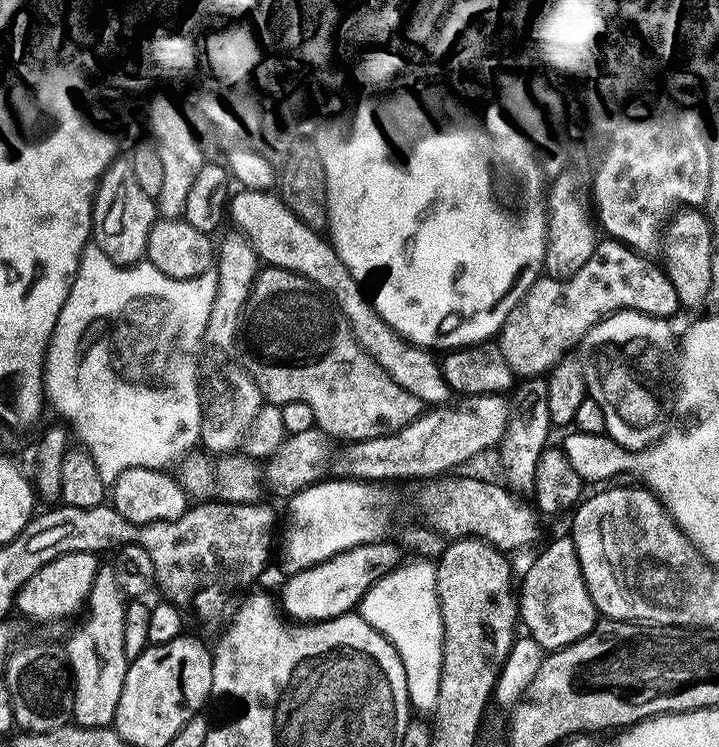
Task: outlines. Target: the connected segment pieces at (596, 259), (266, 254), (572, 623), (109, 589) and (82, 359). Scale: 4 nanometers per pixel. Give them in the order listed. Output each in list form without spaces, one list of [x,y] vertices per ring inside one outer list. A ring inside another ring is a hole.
[[[604,238],[597,243],[594,254],[590,258],[590,262],[586,262],[586,266],[582,266],[582,270],[578,270],[578,274],[574,274],[570,279],[556,280],[552,276],[545,275],[543,278],[536,280],[534,286],[529,288],[528,293],[525,294],[522,303],[513,311],[512,315],[509,316],[508,321],[504,323],[504,327],[498,336],[498,347],[500,351],[503,352],[506,360],[510,362],[517,377],[540,378],[551,372],[561,360],[565,359],[573,350],[576,350],[576,347],[583,342],[584,335],[586,335],[587,332],[589,335],[601,320],[605,320],[607,316],[612,316],[616,312],[640,312],[644,316],[659,316],[661,318],[672,318],[672,315],[674,315],[676,311],[680,312],[682,307],[679,302],[678,294],[675,293],[674,286],[671,285],[665,273],[657,266],[656,269],[652,263],[653,261],[649,259],[649,257],[641,256],[640,253],[635,252],[635,250],[629,248],[628,245],[620,243],[619,240]]]
[[[241,189],[228,200],[228,218],[237,224],[239,231],[252,244],[252,249],[265,265],[285,268],[306,277],[311,284],[317,284],[327,296],[335,300],[342,310],[359,344],[382,366],[404,390],[414,394],[422,404],[442,406],[451,399],[452,391],[443,367],[431,351],[407,341],[393,330],[377,313],[369,293],[361,281],[350,274],[346,262],[338,258],[336,249],[323,235],[319,236],[313,225],[300,220],[297,214],[287,208],[281,197],[273,191]]]
[[[563,534],[552,538],[533,558],[524,581],[521,584],[519,581],[518,603],[523,631],[531,636],[541,650],[565,648],[594,630],[598,613],[584,581],[578,550],[574,550],[571,535]]]
[[[101,567],[86,601],[88,617],[66,643],[74,685],[72,720],[83,728],[107,728],[115,721],[118,698],[122,698],[122,686],[126,682],[126,670],[130,663],[126,658],[126,646],[122,646],[125,603],[126,597],[120,589],[115,567]]]
[[[89,246],[84,249],[84,253],[80,255],[80,265],[76,271],[76,277],[74,282],[70,286],[70,294],[66,298],[66,302],[62,306],[62,314],[58,314],[58,322],[54,326],[54,334],[52,335],[52,341],[48,344],[48,356],[44,359],[44,398],[49,409],[52,408],[61,416],[63,423],[67,425],[69,429],[81,440],[79,442],[85,449],[87,449],[89,455],[92,456],[94,462],[97,464],[98,473],[105,482],[111,482],[118,478],[118,474],[122,474],[122,470],[127,468],[158,468],[161,470],[168,470],[172,467],[179,465],[180,461],[188,455],[189,452],[193,451],[200,444],[200,423],[202,422],[202,406],[200,405],[200,381],[202,379],[201,373],[198,369],[202,364],[202,348],[201,345],[205,343],[208,335],[208,323],[210,322],[210,316],[212,314],[212,303],[216,297],[216,273],[215,271],[203,272],[198,274],[195,280],[175,280],[170,278],[166,274],[162,274],[162,270],[158,270],[153,264],[147,262],[141,262],[138,264],[115,264],[106,258],[106,254],[102,254],[102,250],[95,246]]]

